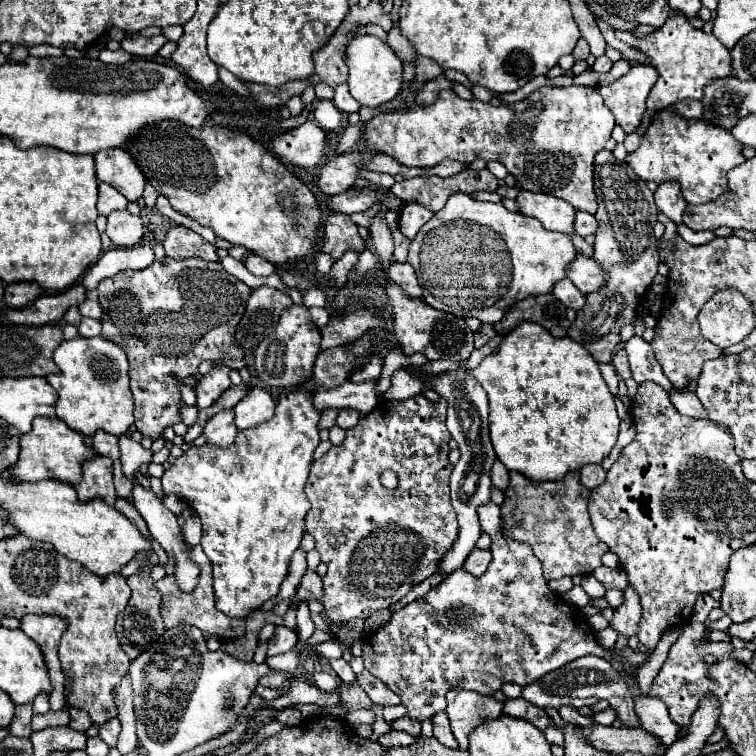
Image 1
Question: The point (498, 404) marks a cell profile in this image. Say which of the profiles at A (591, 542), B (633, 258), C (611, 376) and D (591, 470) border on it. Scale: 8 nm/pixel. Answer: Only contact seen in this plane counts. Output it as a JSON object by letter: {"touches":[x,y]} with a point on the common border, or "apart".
{"A":{"touches":[541,480]},"B":{"touches":[584,347]},"C":{"touches":[604,379]},"D":{"touches":[588,463]}}

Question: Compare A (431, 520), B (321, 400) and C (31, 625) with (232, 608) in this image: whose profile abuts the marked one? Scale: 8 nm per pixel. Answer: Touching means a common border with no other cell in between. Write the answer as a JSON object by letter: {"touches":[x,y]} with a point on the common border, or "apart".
{"A":{"touches":[307,497]},"B":{"touches":[326,389]},"C":"apart"}

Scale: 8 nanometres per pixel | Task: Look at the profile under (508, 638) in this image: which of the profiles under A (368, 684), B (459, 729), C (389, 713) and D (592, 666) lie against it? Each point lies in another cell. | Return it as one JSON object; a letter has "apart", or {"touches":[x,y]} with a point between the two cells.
{"A":{"touches":[384,684]},"B":{"touches":[464,689]},"C":{"touches":[404,707]},"D":{"touches":[564,665]}}

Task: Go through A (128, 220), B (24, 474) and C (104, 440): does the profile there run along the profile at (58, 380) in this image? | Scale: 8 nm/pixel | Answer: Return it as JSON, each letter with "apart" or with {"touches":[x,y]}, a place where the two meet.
{"A":"apart","B":{"touches":[70,427]},"C":{"touches":[104,431]}}

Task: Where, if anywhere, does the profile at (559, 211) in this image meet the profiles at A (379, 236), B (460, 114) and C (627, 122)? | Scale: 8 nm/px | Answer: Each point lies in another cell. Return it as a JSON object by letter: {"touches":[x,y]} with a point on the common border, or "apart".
{"A":"apart","B":{"touches":[553,194]},"C":"apart"}

